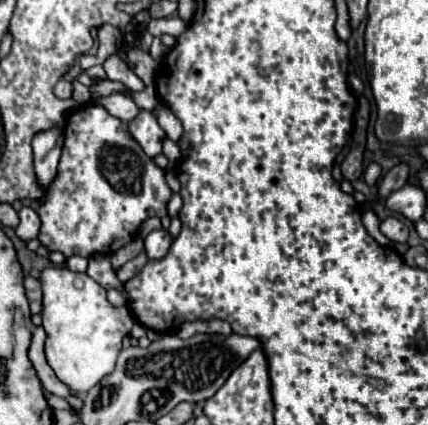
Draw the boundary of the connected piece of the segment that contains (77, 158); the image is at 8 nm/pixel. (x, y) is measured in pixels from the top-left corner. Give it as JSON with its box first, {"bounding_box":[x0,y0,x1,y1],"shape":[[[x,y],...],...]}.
{"bounding_box":[37,106,173,258],"shape":[[[85,106],[67,118],[57,178],[45,204],[37,210],[41,218],[39,242],[49,250],[63,252],[67,258],[73,254],[85,258],[91,254],[113,254],[137,236],[137,228],[143,220],[151,216],[167,216],[167,202],[171,194],[173,192],[165,182],[165,172],[155,166],[155,162],[139,148],[139,144],[135,144],[135,140],[131,140],[131,136],[127,136],[127,124],[107,114],[101,106]]]}

